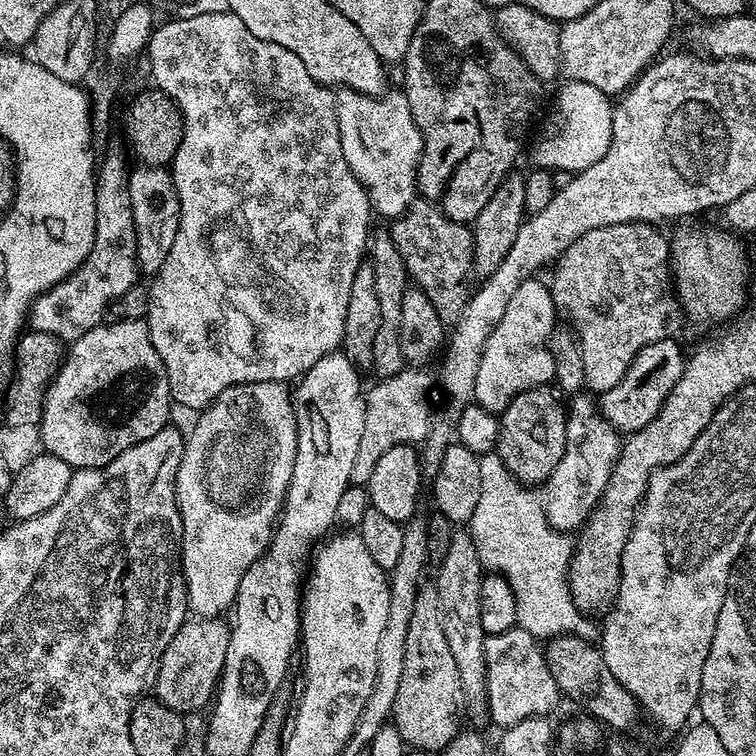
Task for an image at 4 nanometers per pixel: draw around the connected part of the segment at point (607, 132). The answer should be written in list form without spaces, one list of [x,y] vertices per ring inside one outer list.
[[[577,80],[565,81],[556,94],[550,112],[547,114],[542,126],[539,128],[533,142],[528,146],[530,150],[530,162],[535,169],[541,171],[558,172],[562,170],[564,174],[575,174],[598,162],[606,150],[609,149],[613,136],[613,103],[604,92],[598,90],[590,83],[578,82]]]

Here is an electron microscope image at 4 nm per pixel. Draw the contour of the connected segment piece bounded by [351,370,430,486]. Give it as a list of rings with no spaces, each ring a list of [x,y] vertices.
[[[405,370],[377,379],[376,385],[367,389],[364,397],[366,422],[362,426],[362,438],[358,445],[358,454],[354,458],[354,470],[351,483],[367,485],[370,474],[374,474],[374,465],[378,458],[386,454],[395,444],[419,445],[428,433],[430,407],[428,408],[428,380],[420,370]]]

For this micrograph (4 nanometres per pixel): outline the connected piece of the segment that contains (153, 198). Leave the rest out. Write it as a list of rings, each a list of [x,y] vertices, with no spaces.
[[[164,166],[133,167],[128,173],[130,206],[134,210],[136,227],[136,263],[141,273],[155,274],[160,271],[170,246],[174,246],[174,234],[180,225],[178,190],[172,181],[172,173]]]

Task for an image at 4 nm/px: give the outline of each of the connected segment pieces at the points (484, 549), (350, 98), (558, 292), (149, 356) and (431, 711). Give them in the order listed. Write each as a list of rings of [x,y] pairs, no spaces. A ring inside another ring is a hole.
[[[495,454],[480,457],[482,495],[470,521],[470,535],[481,565],[489,573],[506,578],[518,602],[516,623],[531,636],[551,638],[571,634],[595,637],[598,628],[576,609],[568,589],[568,563],[572,560],[571,535],[552,528],[539,495],[519,484]]]
[[[341,87],[335,93],[336,117],[338,118],[338,134],[342,142],[342,154],[350,166],[350,170],[358,178],[358,182],[366,190],[368,202],[372,205],[377,217],[395,218],[408,209],[417,199],[416,167],[420,165],[420,155],[424,147],[418,126],[410,114],[410,106],[403,91],[385,91],[382,99],[379,95],[357,92],[353,88]]]
[[[648,222],[598,226],[575,240],[551,269],[552,301],[576,333],[589,393],[618,386],[632,359],[647,344],[675,337],[680,328],[681,301],[664,296],[669,281],[662,272],[668,266],[669,237],[659,236],[652,228]]]
[[[116,318],[113,324],[102,323],[97,328],[92,328],[86,334],[82,334],[82,338],[71,341],[70,352],[71,355],[73,352],[76,356],[92,356],[92,372],[86,373],[85,376],[76,372],[72,380],[68,380],[67,371],[61,370],[56,373],[56,377],[49,384],[44,397],[44,413],[39,423],[45,453],[57,456],[63,462],[68,463],[73,470],[79,467],[90,468],[93,464],[101,468],[114,462],[118,454],[130,450],[138,442],[146,438],[154,438],[154,434],[158,434],[158,430],[162,430],[169,423],[168,407],[173,407],[174,401],[168,385],[166,366],[162,358],[158,358],[158,350],[154,350],[154,342],[150,338],[148,326],[144,320]],[[92,392],[100,396],[96,400],[96,408],[100,411],[101,418],[117,420],[113,428],[108,424],[99,428],[100,416],[92,412]],[[99,444],[100,457],[92,460],[92,455],[95,454]]]
[[[424,586],[416,595],[414,615],[410,618],[409,633],[406,634],[406,662],[402,666],[402,679],[398,681],[398,695],[394,698],[390,724],[398,730],[409,749],[440,754],[462,731],[460,719],[464,712],[464,687],[462,678],[458,678],[454,654],[450,654],[450,642],[446,642],[438,590],[434,586]]]

